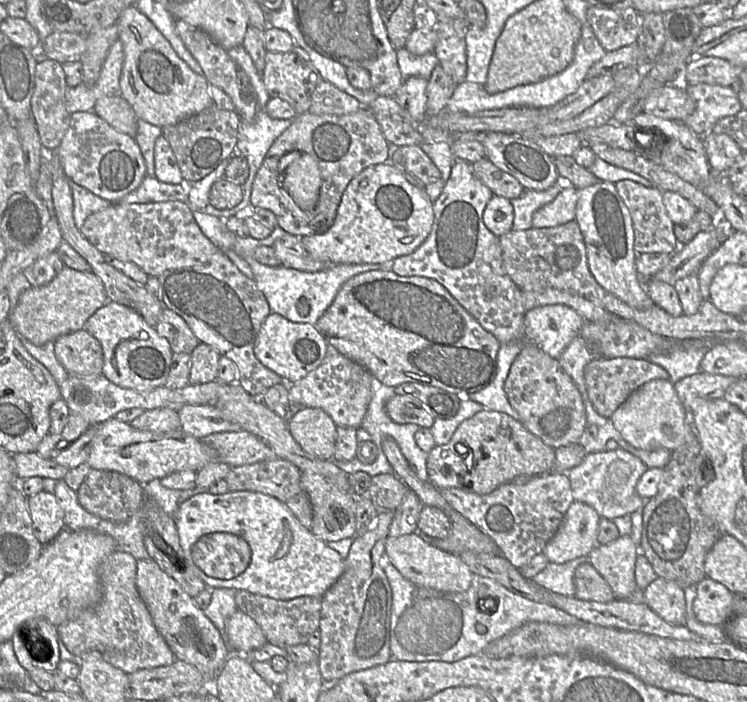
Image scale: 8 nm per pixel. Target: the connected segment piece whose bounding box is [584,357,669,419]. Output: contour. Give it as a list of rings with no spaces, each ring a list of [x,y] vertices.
[[[597,357],[586,366],[584,377],[586,390],[593,407],[601,416],[609,419],[633,391],[651,380],[668,380],[669,374],[661,366],[646,359]]]

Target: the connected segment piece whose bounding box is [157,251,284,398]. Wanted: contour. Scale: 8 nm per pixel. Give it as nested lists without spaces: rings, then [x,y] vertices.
[[[216,252],[205,265],[165,271],[158,277],[161,303],[182,317],[200,342],[214,347],[232,360],[238,372],[238,384],[254,398],[284,380],[265,367],[254,354],[259,330],[271,313],[254,279],[246,277],[222,252]]]

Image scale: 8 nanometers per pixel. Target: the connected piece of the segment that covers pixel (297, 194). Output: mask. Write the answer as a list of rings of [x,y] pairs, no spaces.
[[[300,152],[300,156],[287,166],[282,183],[301,210],[312,211],[315,208],[319,198],[321,175],[313,157]]]

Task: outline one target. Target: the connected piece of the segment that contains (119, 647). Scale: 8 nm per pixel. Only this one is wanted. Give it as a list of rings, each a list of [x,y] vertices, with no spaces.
[[[116,550],[110,554],[99,567],[102,587],[100,602],[91,608],[82,610],[76,617],[56,627],[59,640],[70,653],[81,657],[88,652],[98,652],[105,661],[126,674],[131,674],[139,669],[169,666],[176,661],[175,655],[155,627],[151,614],[138,593],[136,588],[136,562],[134,556],[128,552]]]

